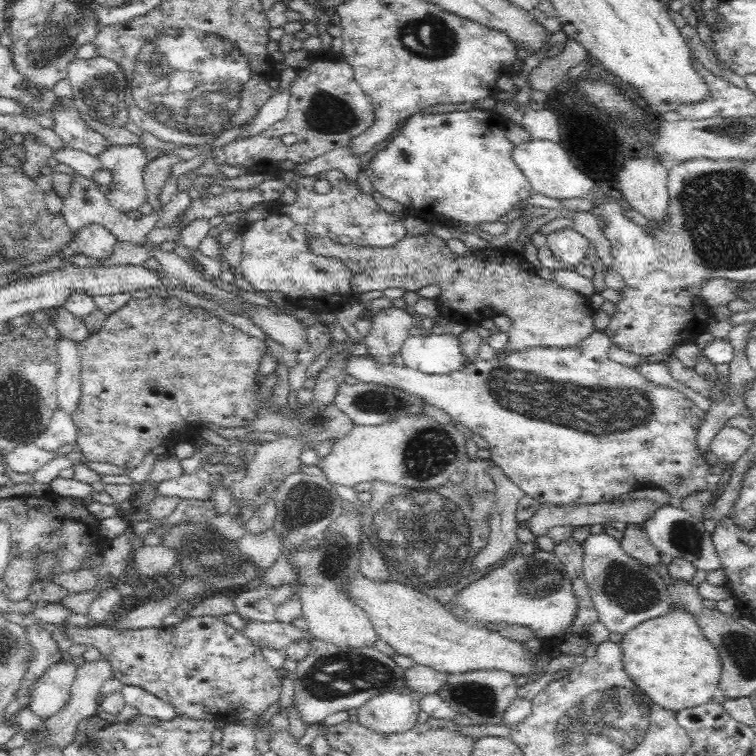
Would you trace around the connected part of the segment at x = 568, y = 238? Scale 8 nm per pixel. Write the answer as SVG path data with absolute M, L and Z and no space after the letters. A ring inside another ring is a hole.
M570 228L546 235L546 243L546 247L550 248L566 267L578 266L580 262L584 262L584 258L588 258L590 250L596 249L592 240Z

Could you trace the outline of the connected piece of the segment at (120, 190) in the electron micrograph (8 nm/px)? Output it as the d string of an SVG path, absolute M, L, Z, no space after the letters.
M116 147L99 157L104 169L112 176L115 190L103 192L105 201L118 214L126 216L146 203L147 190L143 180L149 160L138 149Z

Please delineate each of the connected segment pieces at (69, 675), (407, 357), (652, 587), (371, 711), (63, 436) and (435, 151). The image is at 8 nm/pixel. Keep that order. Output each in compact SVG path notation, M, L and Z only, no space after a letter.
M61 661L34 684L30 708L42 721L54 717L70 702L74 672L74 664Z
M450 334L408 335L400 356L408 368L426 374L446 374L464 368L457 338Z
M606 531L590 535L583 543L583 578L599 620L610 632L630 631L644 620L662 616L673 608L668 604L667 586L657 572L642 568L627 558L621 544Z
M386 692L368 700L358 710L358 723L376 733L405 732L417 724L418 693Z
M56 410L50 426L35 440L38 448L46 451L56 451L61 446L76 441L77 430L73 418Z
M487 110L440 115L422 112L400 129L383 150L375 153L365 170L366 178L376 192L402 204L408 213L420 216L431 224L437 222L458 229L478 230L482 224L504 221L506 214L533 192L525 173L515 160L514 153L519 146L506 138L508 122L502 115Z

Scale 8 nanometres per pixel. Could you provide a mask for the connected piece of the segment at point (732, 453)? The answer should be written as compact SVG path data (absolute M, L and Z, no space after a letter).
M724 425L711 442L712 454L719 465L736 464L749 447L749 435L737 427Z

